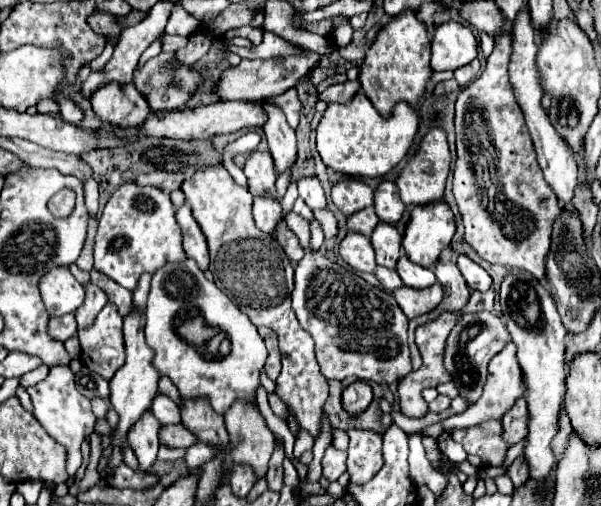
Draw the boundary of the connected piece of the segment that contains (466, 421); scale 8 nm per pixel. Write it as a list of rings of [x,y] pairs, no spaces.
[[[508,342],[508,346],[504,350],[500,350],[492,360],[490,360],[490,366],[488,366],[488,380],[484,384],[484,394],[482,398],[470,406],[466,412],[456,414],[448,417],[447,419],[428,426],[426,430],[422,430],[422,434],[430,434],[430,436],[438,436],[440,430],[452,430],[452,428],[465,428],[474,426],[474,424],[480,424],[484,420],[490,420],[490,418],[496,418],[500,420],[512,406],[514,402],[522,396],[522,372],[518,370],[518,360],[514,358],[514,344]]]

